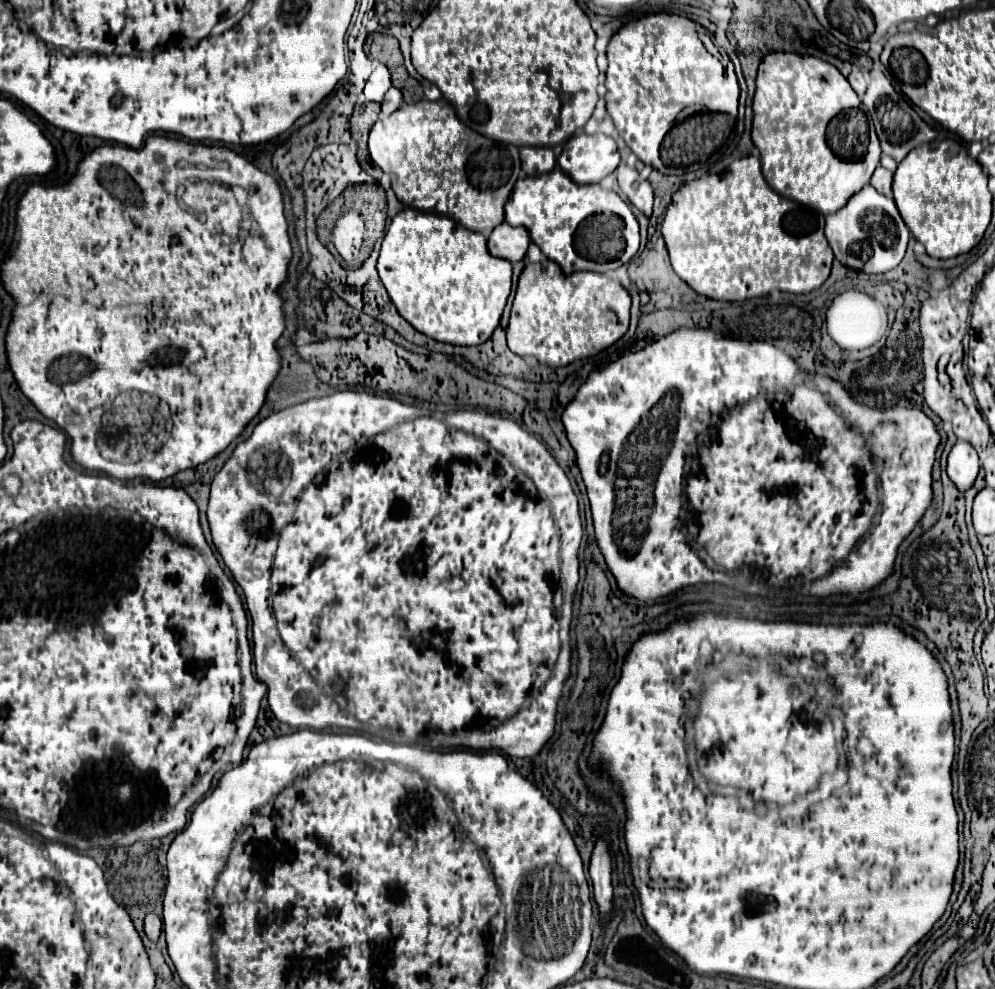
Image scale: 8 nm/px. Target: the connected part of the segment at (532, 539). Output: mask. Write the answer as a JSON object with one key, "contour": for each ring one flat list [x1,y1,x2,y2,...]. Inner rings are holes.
{"contour":[[344,390,335,392,331,396,325,396,325,398,307,400,303,404,289,406,285,410,269,414,267,418,263,418,255,426,255,430,251,432,251,436,245,442,235,446,231,458,223,464,223,468,215,474,215,478,211,482,211,496,209,496,208,501,207,519,209,526,211,526,211,536,213,536,215,548,219,550,225,566,229,568,229,572,235,578,235,582,241,586,241,590,245,594,245,602,247,602,247,608,249,608,249,614,251,614,253,658,255,658,255,664,257,664,257,678,263,684,267,684,269,708,273,710,273,714,275,714,275,718,279,722,289,724,293,728,333,728,333,726,351,728,351,730,373,734,373,736,377,736,381,740,389,740,389,742,397,742,397,744,415,744,415,746,423,746,423,748,431,748,431,750,451,750,451,748,457,748,457,746,459,748,467,746,467,748,473,748,473,750,479,750,479,748,499,748,499,750,503,750,503,752,507,752,509,756,515,756,515,758,531,758,531,756,535,756,541,750,541,746,553,736,555,708,557,708,557,700,561,696,563,680,567,678,567,672,565,674,555,674,557,672,555,664,557,664,557,656,559,656,559,620,557,620,557,612,561,610,561,604,563,604,563,582,561,582,559,552,561,552,561,548,569,546,569,554,577,556,577,550,579,550,577,538,581,540,583,528,581,528,581,518,579,518,577,496,575,496,575,492,571,488,571,482,565,476,563,468,555,462,555,458,547,450,547,446,535,434,531,434,525,428,521,428,517,422,513,422,509,418,501,418,501,416,489,416,489,414,483,414,483,412,453,412,453,414,443,414,441,418,435,418,435,416,424,412,423,409,415,405,404,404,389,394,366,390],[273,440,287,440,287,458,289,458,289,464,291,464,291,480,289,480,289,484,287,484,287,488,283,490,281,496,271,496,271,494,259,492,257,488,253,488,253,484,249,482,249,478,245,474,245,466,247,466,249,454,257,446,263,446,263,444,273,442],[559,528,575,528,575,530,573,530,573,534,563,534],[303,670,305,670,305,678,311,678,311,684,303,682],[539,686,541,686,541,692,537,692,537,696,533,696,533,700,529,700,529,708,521,708,523,702,527,700,529,692,533,688,539,688]]}

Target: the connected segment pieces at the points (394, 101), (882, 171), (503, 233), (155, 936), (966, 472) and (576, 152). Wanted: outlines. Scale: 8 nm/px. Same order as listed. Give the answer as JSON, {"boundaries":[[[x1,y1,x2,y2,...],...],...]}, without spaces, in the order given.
{"boundaries":[[[389,88,385,94,385,100,381,102,381,112,387,116,391,114,399,104,401,104,401,100,403,100,403,94,401,94,401,90,399,88]],[[879,165,871,179,870,184,884,196,890,197,892,196,892,183,893,183,894,173,889,171,888,169]],[[503,222,491,232,487,246,493,256,505,258,509,262,517,262,525,256,529,242,531,242,529,232,525,232,525,228,509,226,507,222]],[[147,914,145,918,145,934,149,936,149,940,157,942,161,936,161,928,163,928,163,920,157,914]],[[957,440,947,456,947,474,955,486,963,492,967,490,979,472,979,456,969,442]],[[603,132,577,134,565,142,557,164,577,184,595,184,617,170,619,152,615,140]]]}

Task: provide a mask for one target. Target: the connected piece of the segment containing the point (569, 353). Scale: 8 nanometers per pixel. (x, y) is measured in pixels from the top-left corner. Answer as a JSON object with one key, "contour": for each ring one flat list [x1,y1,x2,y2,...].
{"contour":[[549,258,523,268,507,326,507,346,517,356,535,356,547,366,567,366,615,344,629,328,629,292,605,274,563,274]]}

